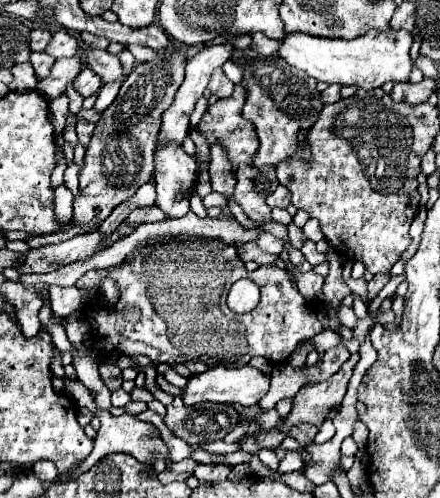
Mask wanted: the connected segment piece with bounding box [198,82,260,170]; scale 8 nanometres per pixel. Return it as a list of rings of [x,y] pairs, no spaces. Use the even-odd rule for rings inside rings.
[[[241,82],[235,84],[234,92],[226,100],[217,100],[214,102],[206,114],[202,116],[200,124],[198,124],[198,130],[206,136],[208,144],[212,144],[214,140],[222,142],[228,150],[228,156],[230,156],[230,162],[232,162],[232,170],[236,170],[240,164],[252,164],[252,154],[258,150],[260,142],[258,142],[258,136],[256,136],[256,130],[254,124],[246,118],[242,118],[241,113],[246,101],[246,90],[242,86]]]

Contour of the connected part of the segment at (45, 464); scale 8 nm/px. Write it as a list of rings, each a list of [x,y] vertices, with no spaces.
[[[48,460],[37,462],[32,471],[41,480],[54,480],[57,477],[57,470],[54,463]]]

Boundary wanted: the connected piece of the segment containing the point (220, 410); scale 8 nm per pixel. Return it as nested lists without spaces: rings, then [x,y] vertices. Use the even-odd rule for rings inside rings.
[[[176,396],[174,402],[166,408],[164,424],[170,432],[188,444],[196,444],[202,440],[220,440],[238,422],[238,410],[230,404],[206,404],[204,408],[186,406],[182,396]]]

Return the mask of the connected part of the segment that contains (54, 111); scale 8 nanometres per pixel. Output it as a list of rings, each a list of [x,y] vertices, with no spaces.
[[[62,94],[50,102],[50,114],[52,114],[54,130],[56,130],[56,144],[64,144],[62,130],[66,126],[66,116],[68,116],[68,96],[66,94]]]

